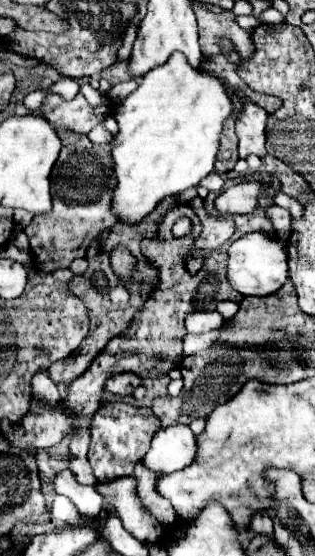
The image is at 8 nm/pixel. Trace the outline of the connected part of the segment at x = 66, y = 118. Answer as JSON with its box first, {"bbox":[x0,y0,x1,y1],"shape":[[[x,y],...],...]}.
{"bbox":[40,93,110,133],"shape":[[[82,93],[74,101],[64,101],[58,95],[48,95],[40,107],[40,115],[54,129],[68,129],[74,133],[88,133],[92,127],[100,125],[110,113],[110,103],[102,107],[90,107]]]}

